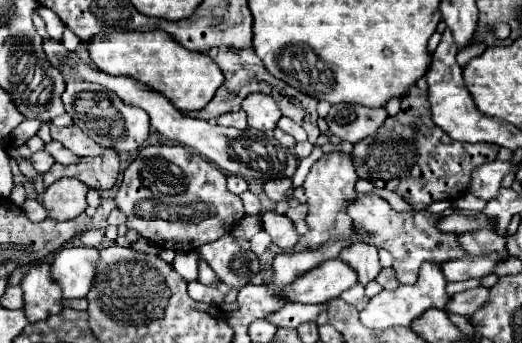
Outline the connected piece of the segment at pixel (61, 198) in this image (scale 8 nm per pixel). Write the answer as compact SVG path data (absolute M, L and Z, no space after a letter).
M75 178L57 180L43 194L43 206L47 210L47 216L57 222L75 220L87 208L85 202L87 192L89 188L83 182L77 182Z

